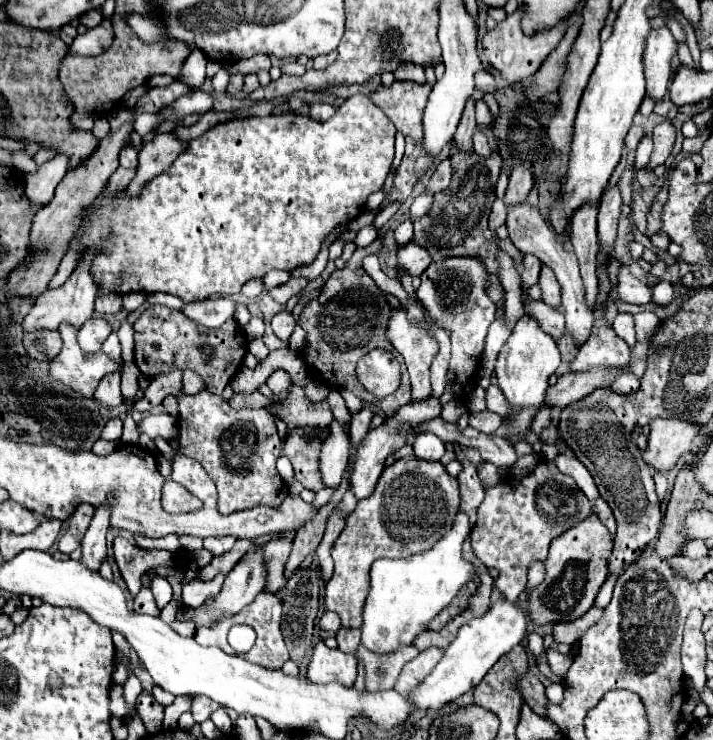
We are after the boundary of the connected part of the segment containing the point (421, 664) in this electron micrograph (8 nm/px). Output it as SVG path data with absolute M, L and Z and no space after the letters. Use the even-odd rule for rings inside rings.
M439 648L423 650L415 660L411 660L403 666L403 670L395 682L395 690L399 690L401 694L411 692L431 672L431 668L439 662L441 656L443 656L443 650L439 650Z

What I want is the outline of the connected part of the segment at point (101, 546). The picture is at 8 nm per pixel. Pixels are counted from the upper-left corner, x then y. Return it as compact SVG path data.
M101 506L97 508L93 520L91 520L91 526L83 538L83 544L81 544L81 562L83 566L87 566L89 570L99 570L103 558L107 556L107 548L105 548L105 534L107 534L107 528L109 528L109 506Z

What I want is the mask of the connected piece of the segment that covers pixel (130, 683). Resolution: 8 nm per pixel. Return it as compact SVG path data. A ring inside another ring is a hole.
M133 674L133 676L125 682L125 686L123 686L123 698L125 698L125 702L127 702L129 708L133 708L135 698L137 698L137 694L139 694L141 690L143 690L143 688L141 688L141 682L139 682L139 678Z

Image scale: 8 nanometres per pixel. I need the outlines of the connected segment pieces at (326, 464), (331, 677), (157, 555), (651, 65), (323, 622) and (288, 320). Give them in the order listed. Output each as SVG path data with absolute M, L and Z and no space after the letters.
M333 420L331 422L331 438L321 448L319 458L319 472L325 488L337 488L341 482L341 474L347 466L349 458L349 440L343 432L343 426Z
M319 642L309 662L307 678L315 684L341 682L345 686L353 686L357 678L357 658L341 650L331 650Z
M117 536L113 540L113 554L119 572L131 596L141 590L141 574L157 566L175 566L175 554L167 550L143 550L133 542Z
M669 28L651 30L645 40L643 70L647 80L647 96L659 102L667 92L671 80L671 58L677 54L677 40L671 36Z
M326 611L319 620L319 626L321 630L337 632L341 627L341 621L336 613Z
M281 310L273 316L271 320L271 328L273 328L273 334L283 340L283 342L289 342L291 334L293 334L293 328L295 328L295 320L293 320L293 314L289 310Z

